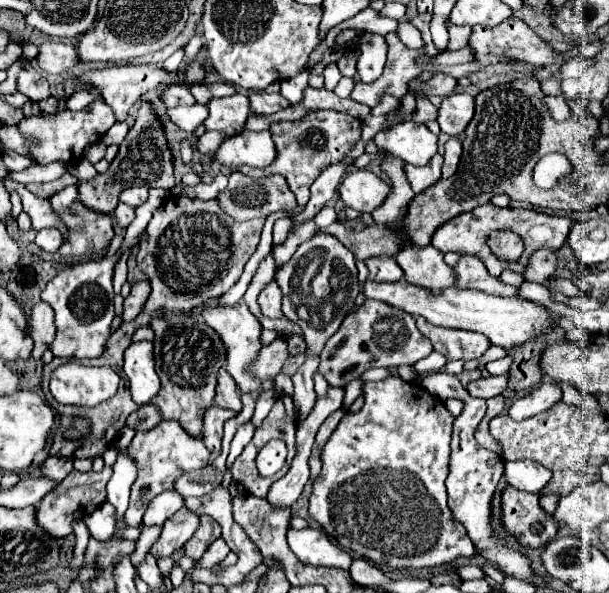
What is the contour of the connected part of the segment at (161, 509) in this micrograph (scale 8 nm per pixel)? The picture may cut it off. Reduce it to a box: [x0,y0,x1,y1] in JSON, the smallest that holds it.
[144,491,182,527]

